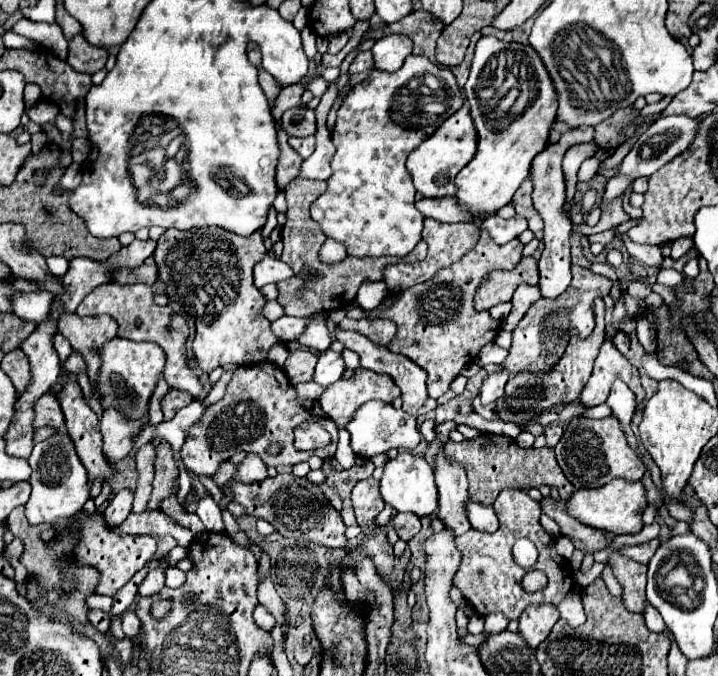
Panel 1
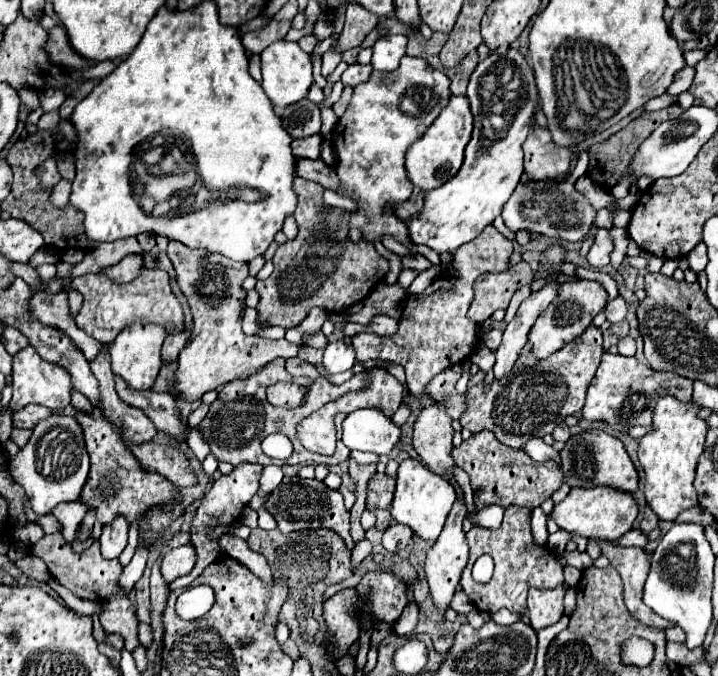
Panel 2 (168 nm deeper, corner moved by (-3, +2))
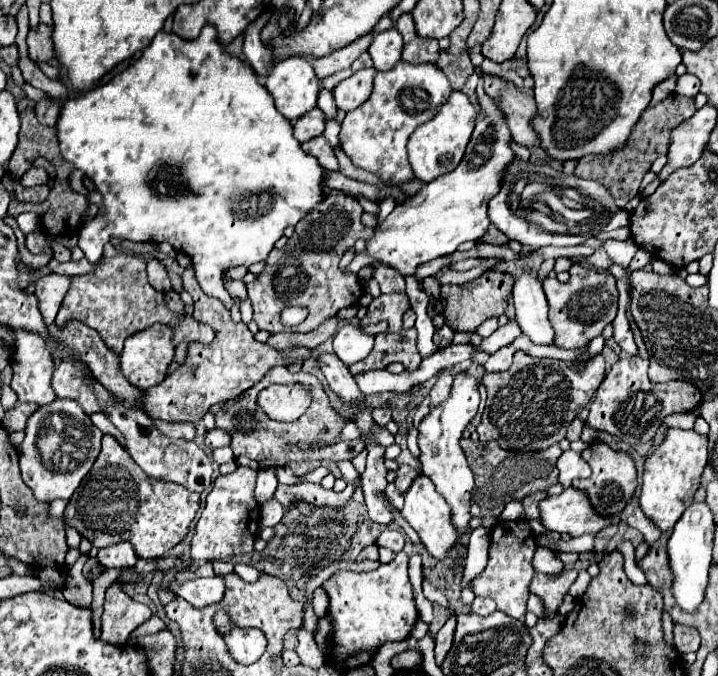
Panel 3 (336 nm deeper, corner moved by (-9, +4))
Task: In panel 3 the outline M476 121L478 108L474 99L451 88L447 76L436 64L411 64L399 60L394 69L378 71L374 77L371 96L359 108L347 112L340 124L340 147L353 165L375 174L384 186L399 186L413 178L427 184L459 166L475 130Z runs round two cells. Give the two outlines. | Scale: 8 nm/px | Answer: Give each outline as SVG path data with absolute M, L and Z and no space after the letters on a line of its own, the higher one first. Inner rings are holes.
M399 60L394 69L375 74L371 96L345 115L340 124L341 149L353 165L375 174L384 186L412 181L415 174L407 153L409 137L419 125L439 113L453 91L447 76L436 64L411 64Z
M454 90L439 113L411 133L407 142L409 164L415 178L427 184L442 174L451 173L462 161L464 150L478 121L478 108L473 98Z

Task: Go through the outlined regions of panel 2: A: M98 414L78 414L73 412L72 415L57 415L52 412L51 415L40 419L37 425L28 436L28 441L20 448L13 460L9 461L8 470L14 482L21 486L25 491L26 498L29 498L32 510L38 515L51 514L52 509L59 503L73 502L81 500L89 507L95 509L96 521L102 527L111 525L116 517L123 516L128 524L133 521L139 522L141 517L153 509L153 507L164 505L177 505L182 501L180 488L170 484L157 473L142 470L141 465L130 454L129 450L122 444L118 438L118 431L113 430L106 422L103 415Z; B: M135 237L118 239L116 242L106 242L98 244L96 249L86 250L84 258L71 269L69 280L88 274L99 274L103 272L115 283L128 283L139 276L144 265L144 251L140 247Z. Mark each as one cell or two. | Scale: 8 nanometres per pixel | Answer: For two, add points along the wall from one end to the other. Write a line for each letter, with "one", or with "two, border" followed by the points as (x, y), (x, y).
A: two, border (72, 413), (82, 429), (89, 457), (89, 469), (80, 491), (80, 499)
B: two, border (142, 256), (134, 253), (129, 254), (119, 262), (107, 266), (101, 271)

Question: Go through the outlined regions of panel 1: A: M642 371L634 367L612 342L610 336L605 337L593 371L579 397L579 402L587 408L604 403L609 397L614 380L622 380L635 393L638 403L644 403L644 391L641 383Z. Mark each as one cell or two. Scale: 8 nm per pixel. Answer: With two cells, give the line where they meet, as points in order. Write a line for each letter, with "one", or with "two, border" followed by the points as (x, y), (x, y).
A: one

